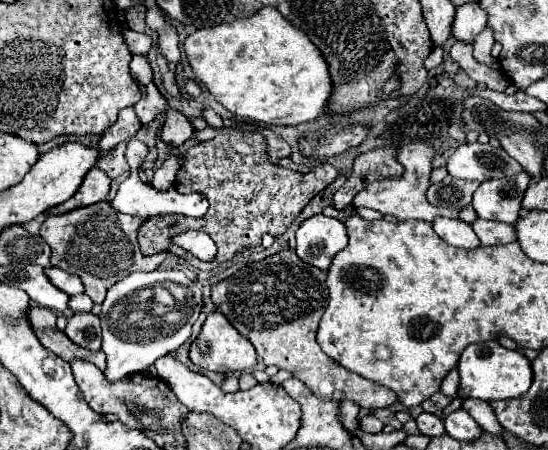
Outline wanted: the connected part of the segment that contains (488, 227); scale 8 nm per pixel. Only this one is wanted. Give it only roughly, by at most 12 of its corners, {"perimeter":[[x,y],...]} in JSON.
{"perimeter":[[476,220],[472,224],[482,246],[516,240],[516,224]]}

